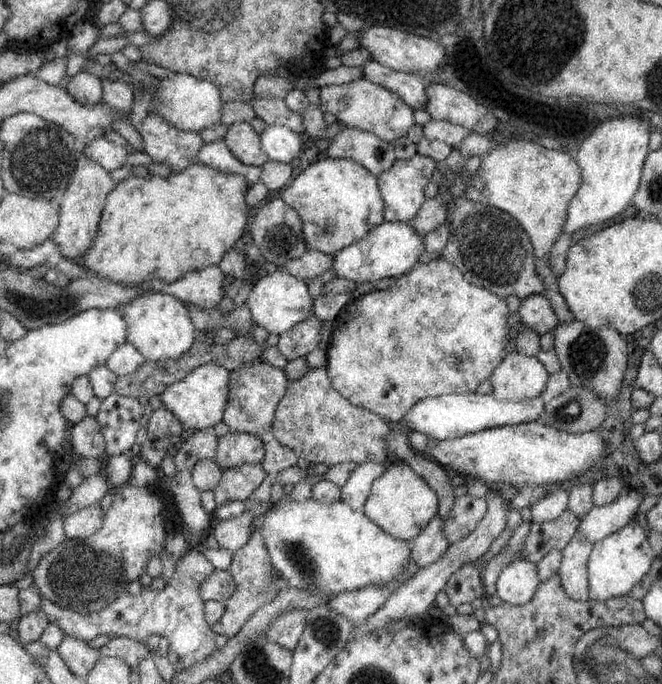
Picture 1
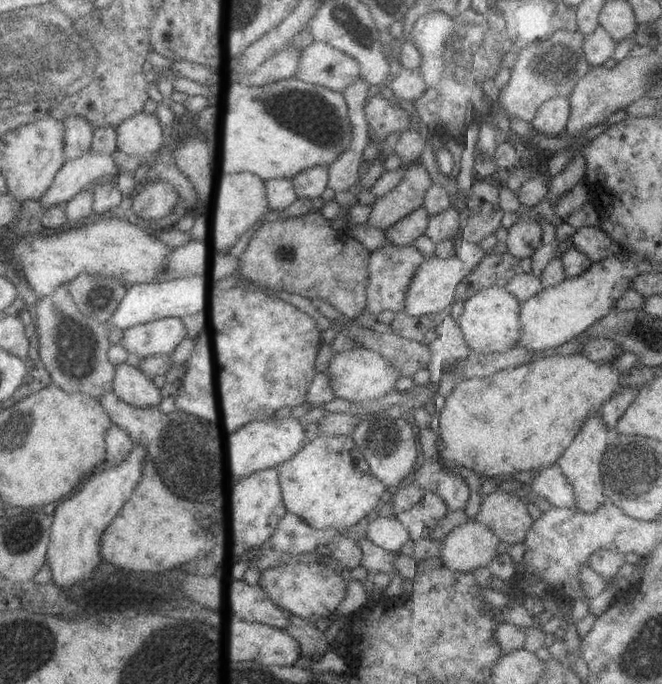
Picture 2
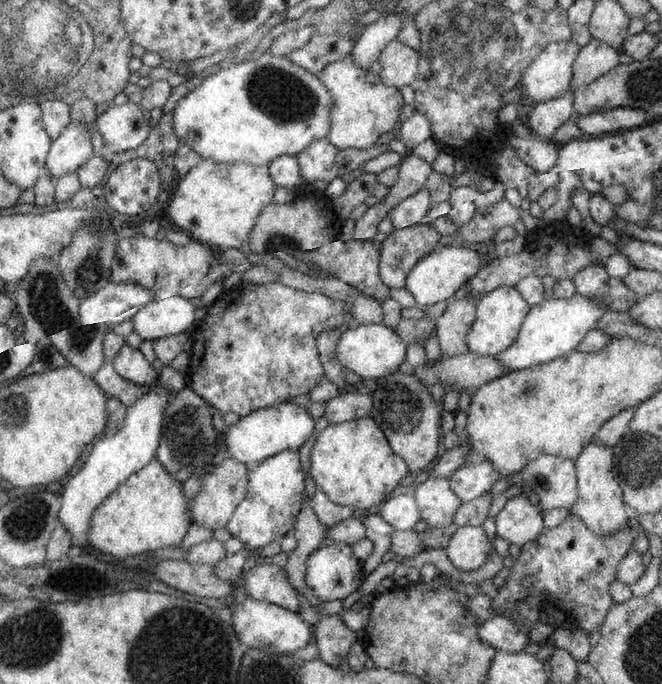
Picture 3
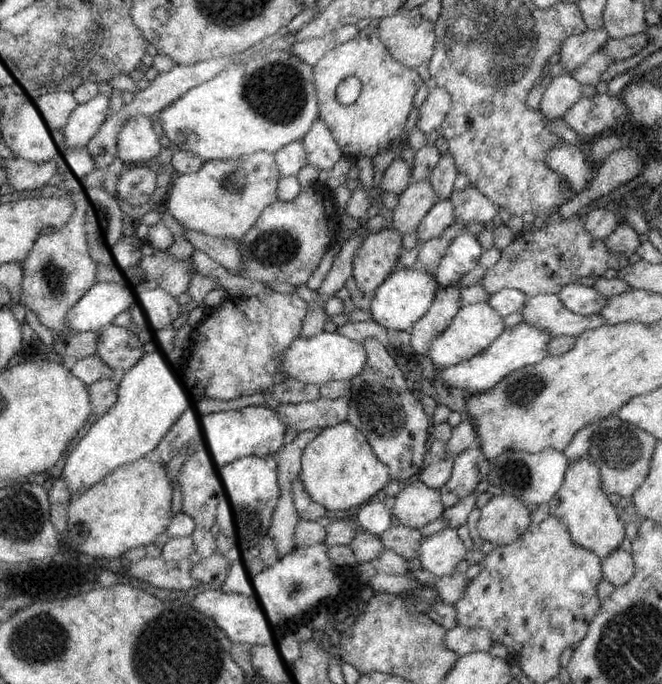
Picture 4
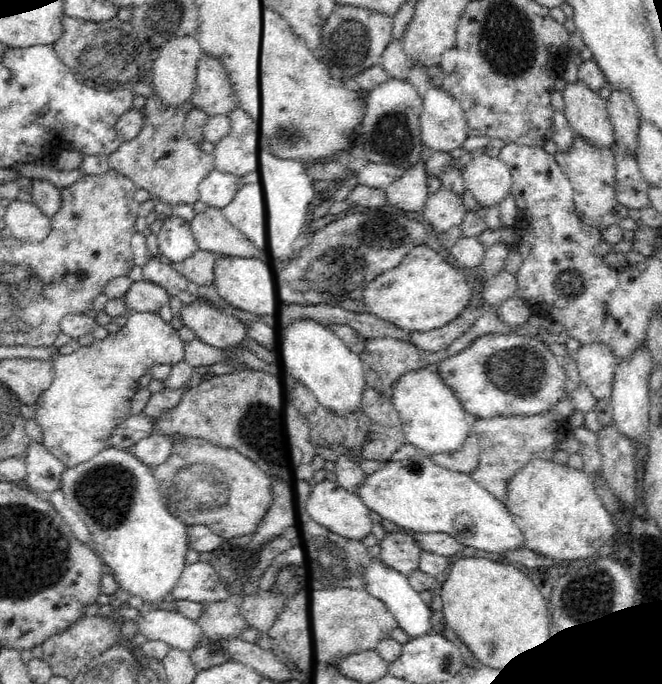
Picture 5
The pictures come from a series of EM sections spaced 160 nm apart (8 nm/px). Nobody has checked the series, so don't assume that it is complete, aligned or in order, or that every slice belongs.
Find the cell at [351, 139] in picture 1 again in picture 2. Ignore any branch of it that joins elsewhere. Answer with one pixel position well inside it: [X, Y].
[295, 536]

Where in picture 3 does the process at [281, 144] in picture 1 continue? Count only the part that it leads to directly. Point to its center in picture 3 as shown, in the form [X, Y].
[399, 511]

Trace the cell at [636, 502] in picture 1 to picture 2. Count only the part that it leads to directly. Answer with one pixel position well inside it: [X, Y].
[75, 177]

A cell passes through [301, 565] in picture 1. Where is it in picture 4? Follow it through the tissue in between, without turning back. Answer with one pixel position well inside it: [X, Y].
[264, 106]

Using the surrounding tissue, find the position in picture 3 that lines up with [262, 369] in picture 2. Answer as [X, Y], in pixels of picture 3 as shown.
[288, 356]

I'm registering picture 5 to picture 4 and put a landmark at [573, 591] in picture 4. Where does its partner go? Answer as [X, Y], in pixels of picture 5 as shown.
[488, 25]

